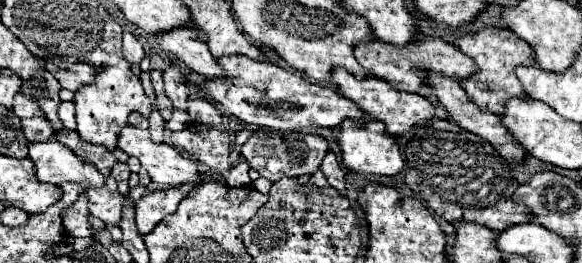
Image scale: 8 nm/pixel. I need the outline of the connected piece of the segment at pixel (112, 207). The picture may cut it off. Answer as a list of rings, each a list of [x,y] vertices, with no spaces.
[[[110,175],[106,177],[103,189],[89,189],[88,209],[93,217],[105,223],[119,225],[125,196],[117,191],[117,183]]]

